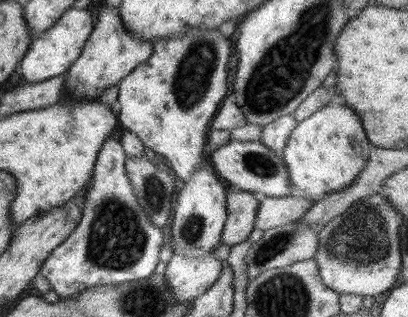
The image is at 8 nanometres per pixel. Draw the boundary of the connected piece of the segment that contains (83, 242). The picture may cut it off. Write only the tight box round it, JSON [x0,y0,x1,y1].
[39,137,163,297]

